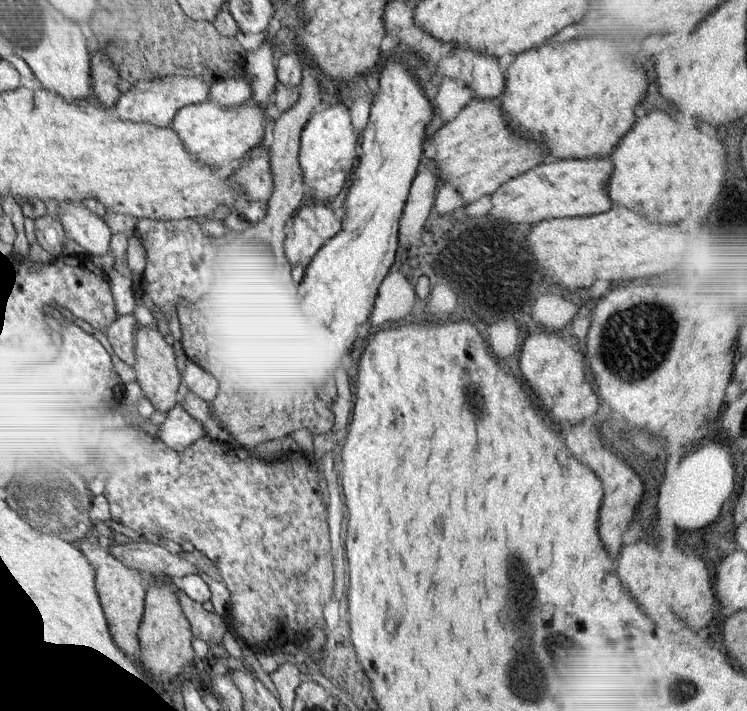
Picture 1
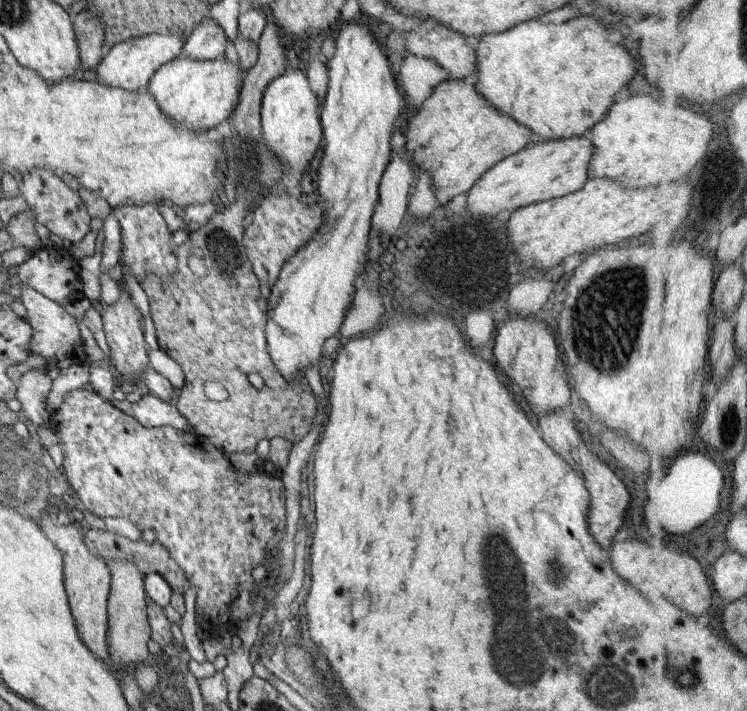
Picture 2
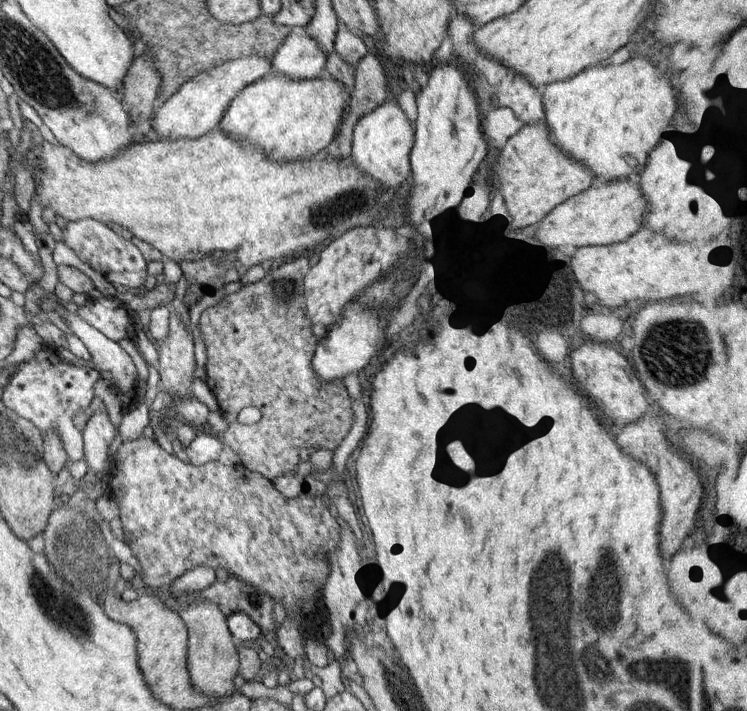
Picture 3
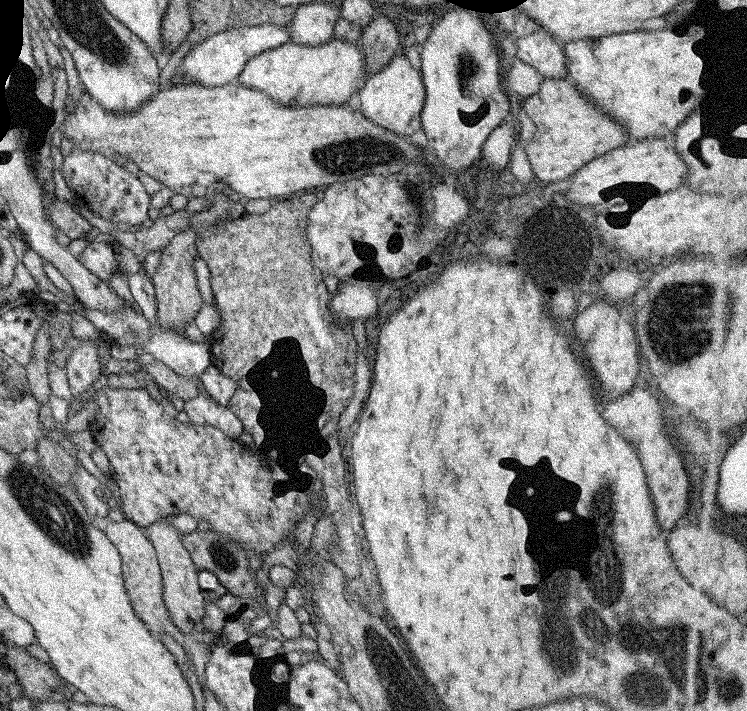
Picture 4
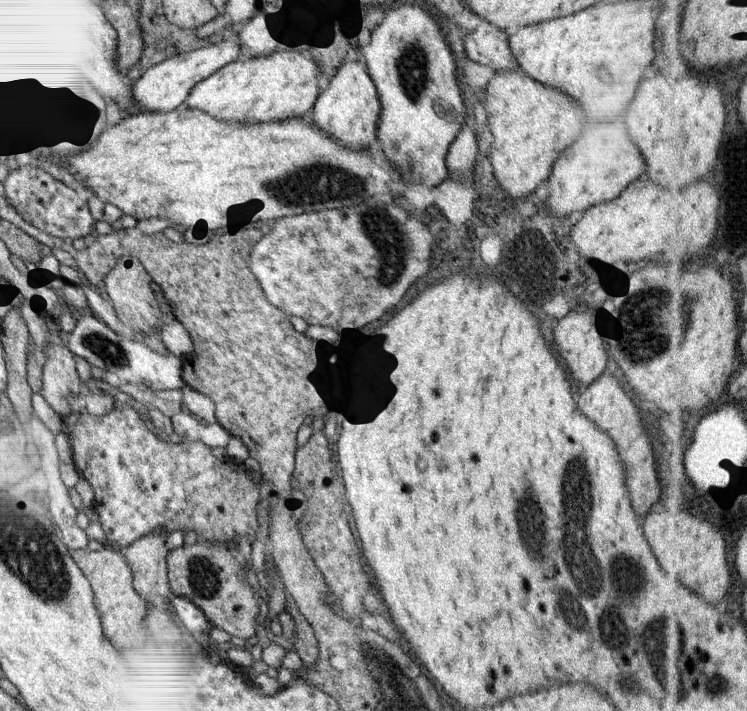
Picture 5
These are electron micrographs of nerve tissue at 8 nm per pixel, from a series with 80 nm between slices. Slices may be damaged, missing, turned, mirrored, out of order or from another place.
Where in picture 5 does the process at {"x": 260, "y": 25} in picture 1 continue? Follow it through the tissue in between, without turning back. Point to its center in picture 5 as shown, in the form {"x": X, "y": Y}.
{"x": 242, "y": 5}

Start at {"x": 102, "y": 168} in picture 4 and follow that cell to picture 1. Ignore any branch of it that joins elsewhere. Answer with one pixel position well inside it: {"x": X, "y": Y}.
{"x": 83, "y": 226}

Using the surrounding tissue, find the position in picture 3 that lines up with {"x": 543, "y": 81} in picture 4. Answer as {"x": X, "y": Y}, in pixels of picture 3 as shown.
{"x": 525, "y": 120}

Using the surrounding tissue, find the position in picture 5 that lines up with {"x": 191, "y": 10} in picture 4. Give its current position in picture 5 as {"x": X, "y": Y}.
{"x": 133, "y": 43}

